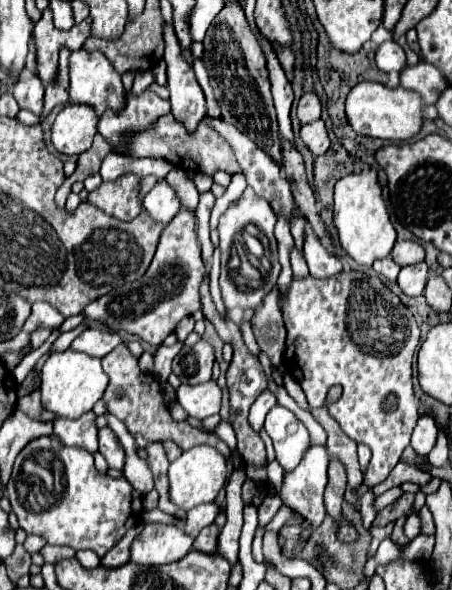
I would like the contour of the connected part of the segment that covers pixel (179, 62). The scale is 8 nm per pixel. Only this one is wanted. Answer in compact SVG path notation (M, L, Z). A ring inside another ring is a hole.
M164 26L164 40L166 40L164 62L166 62L172 114L188 114L188 116L174 116L174 118L182 122L186 130L194 132L196 126L206 116L206 100L202 88L194 78L192 68L184 62L180 54L180 42L170 26Z

